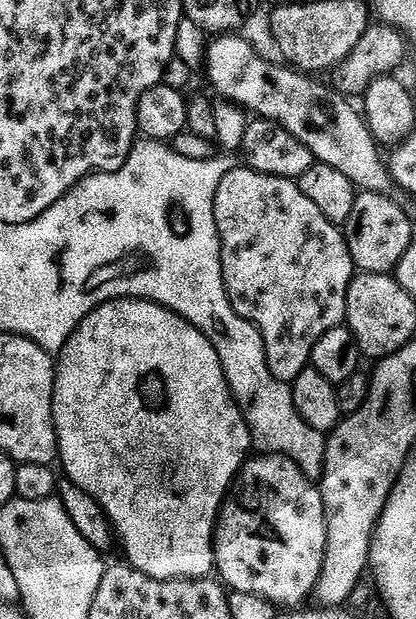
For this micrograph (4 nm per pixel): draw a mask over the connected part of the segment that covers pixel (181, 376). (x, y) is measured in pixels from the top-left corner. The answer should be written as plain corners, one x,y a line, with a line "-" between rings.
116,298
108,302
103,302
91,312
87,318
83,319
81,324
74,329
70,339
67,340
66,346
61,354
56,358
56,369
54,372
54,431
58,437
58,456
57,461
62,462
62,466
66,469
65,477
75,485
79,486
92,501
98,502
99,509
102,510
112,527
113,533
116,535
117,541
122,541
122,550
126,553
125,561
133,566
135,570
144,572
153,578
159,578
167,582
173,578
208,578
215,573
214,568
214,527
218,520
218,511
222,509
224,499
227,497
228,491
233,487
238,471
242,469
242,463
247,461
248,455
251,453
252,439
250,436
250,427
246,425
246,419
242,417
241,410
238,409
238,403
234,401
234,397
230,395
230,389
226,383
226,377
222,371
220,360
216,356
216,348
212,348
212,344
203,334
196,329
191,322
185,322
176,312
172,312
168,308
164,308
159,302
148,302
144,298

